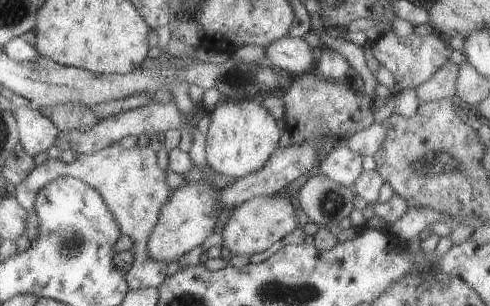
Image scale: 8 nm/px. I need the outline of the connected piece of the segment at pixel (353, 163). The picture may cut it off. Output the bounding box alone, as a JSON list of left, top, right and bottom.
[318,145,362,188]

